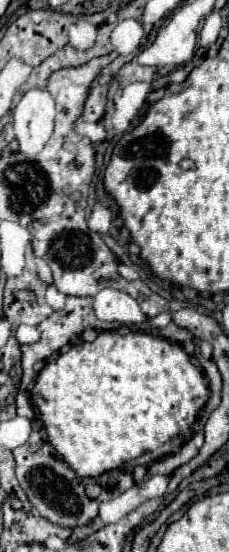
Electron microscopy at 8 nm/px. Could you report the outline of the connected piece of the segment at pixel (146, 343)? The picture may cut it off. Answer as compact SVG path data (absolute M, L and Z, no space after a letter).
M110 331L110 333L100 333L98 339L92 341L92 343L76 343L72 345L70 349L62 351L56 359L50 359L46 363L46 367L38 373L38 379L34 383L34 389L32 389L32 403L36 405L36 409L40 411L40 417L42 417L42 423L44 423L44 429L46 429L46 435L48 435L48 441L52 443L52 447L64 457L64 461L80 475L80 477L100 477L104 471L112 471L112 469L120 469L124 463L130 463L138 457L142 457L144 453L150 453L150 451L156 451L162 443L168 443L172 441L174 437L178 435L188 435L190 433L190 427L194 425L196 421L196 415L198 411L206 405L210 397L210 389L208 389L208 383L204 379L204 373L190 361L190 355L178 345L178 343L170 343L166 339L160 339L160 337L154 337L150 333L140 333L140 331L134 331L134 333L128 333L128 335L120 335L116 331Z

